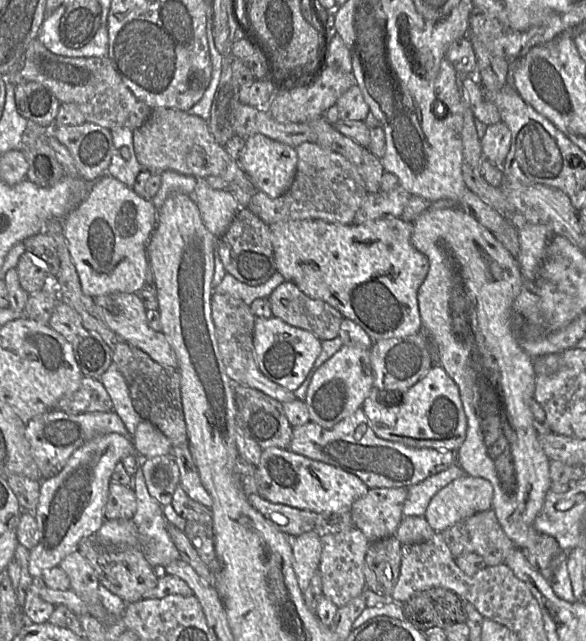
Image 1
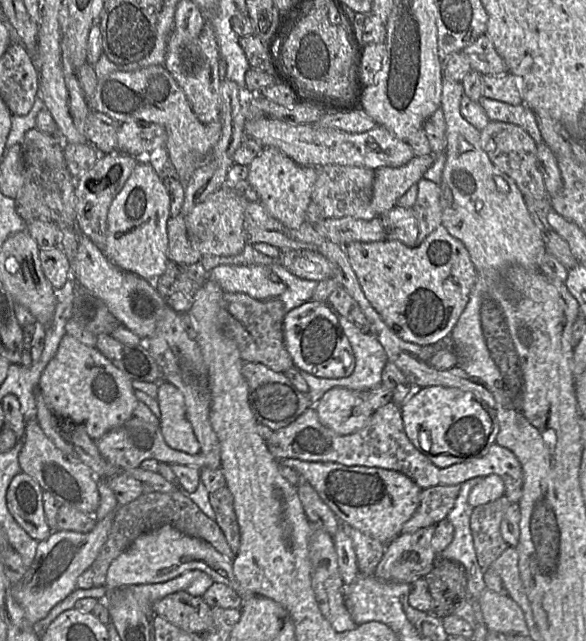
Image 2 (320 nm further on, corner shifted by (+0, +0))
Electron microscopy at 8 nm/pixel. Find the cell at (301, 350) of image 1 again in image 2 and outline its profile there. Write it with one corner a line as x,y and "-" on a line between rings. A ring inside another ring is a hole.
310,300
287,312
283,319
285,347
292,366
318,378
336,379
352,374
355,358
337,314
327,302

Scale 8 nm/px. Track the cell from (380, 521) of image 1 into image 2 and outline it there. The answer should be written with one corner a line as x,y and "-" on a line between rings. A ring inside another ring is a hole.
437,485
422,489
419,506
402,527
401,533
412,533
446,519
458,497
460,485

